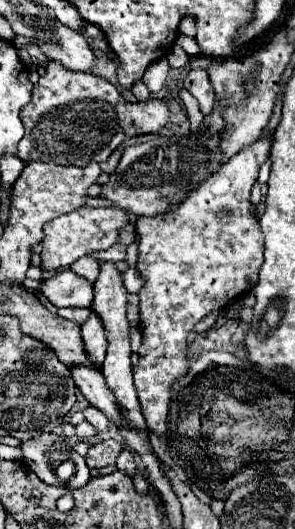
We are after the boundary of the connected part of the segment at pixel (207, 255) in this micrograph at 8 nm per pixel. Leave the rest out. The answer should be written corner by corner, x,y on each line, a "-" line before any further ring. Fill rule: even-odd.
264,130
264,132
260,134
260,138
258,138
254,144
244,146
244,148
242,148
238,154
234,154
224,166
220,166
220,170
216,170
216,174
212,174
206,182
202,182
202,186
198,186
198,188
190,194
190,198
186,198
186,202
182,202
180,208
174,208
174,210
170,210
170,212
166,212
166,214
158,214
158,216
152,216
152,218
140,216
140,218
136,220
136,230
140,228
140,246
138,246
138,264
136,264
136,268
142,272
146,284
144,284
144,288
138,292
138,296
140,296
142,346
140,346
140,350
138,350
138,356
140,356
138,366
134,366
134,386
136,386
136,390
138,390
138,400
140,400
140,406
142,406
142,414
144,414
146,422
148,422
148,430
160,434
162,438
164,438
164,434
166,434
166,416
168,416
168,406
170,406
170,386
172,386
172,382
174,382
176,378
180,378
180,376
186,374
186,370
188,370
188,362
186,362
186,336
194,330
194,326
196,326
208,312
212,312
212,310
224,310
236,296
244,294
246,290
252,290
252,288
256,286
256,282
258,282
258,272
260,272
260,266
262,266
262,262
264,262
264,258
262,258
262,254
264,254
264,238
262,238
262,232
260,232
260,226
258,226
256,216
250,214
250,190
252,190
252,186
254,186
254,182
256,182
256,178
258,178
258,172
260,172
262,164
264,164
266,158
268,158
270,146
272,146
272,138
270,138
270,134

